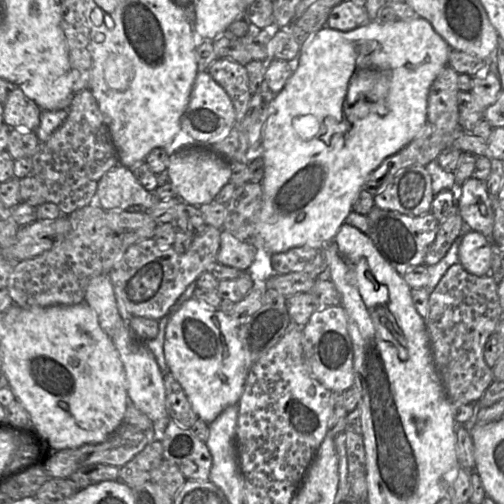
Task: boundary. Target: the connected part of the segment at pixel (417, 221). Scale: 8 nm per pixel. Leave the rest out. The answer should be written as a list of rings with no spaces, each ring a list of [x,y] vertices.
[[[375,205],[367,214],[367,236],[379,253],[403,276],[409,268],[423,265],[429,246],[436,238],[439,223],[431,212],[421,216],[408,216],[395,211],[383,210]]]

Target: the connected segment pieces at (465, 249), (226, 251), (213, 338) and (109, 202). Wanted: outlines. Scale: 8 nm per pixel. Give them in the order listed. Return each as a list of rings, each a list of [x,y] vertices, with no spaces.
[[[465,230],[458,248],[459,263],[470,274],[487,276],[492,266],[492,244],[479,232]]]
[[[226,229],[220,232],[217,262],[241,271],[247,271],[253,263],[257,247],[249,240],[240,240]]]
[[[192,297],[169,319],[164,338],[164,356],[199,419],[210,424],[225,408],[237,404],[252,366],[238,335],[239,326],[218,308]]]
[[[119,163],[101,177],[94,200],[104,210],[127,210],[132,205],[149,210],[160,201],[155,191],[144,189],[131,169]]]

